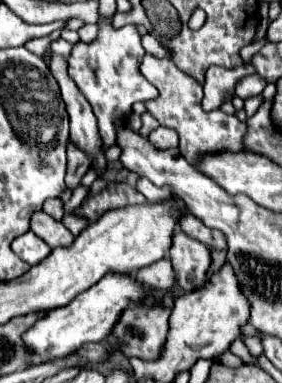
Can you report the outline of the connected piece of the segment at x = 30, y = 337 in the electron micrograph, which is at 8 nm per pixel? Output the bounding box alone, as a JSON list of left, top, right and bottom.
[21,273,145,365]

